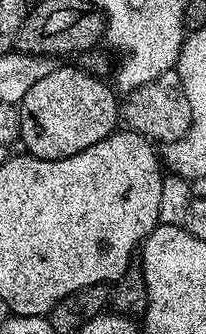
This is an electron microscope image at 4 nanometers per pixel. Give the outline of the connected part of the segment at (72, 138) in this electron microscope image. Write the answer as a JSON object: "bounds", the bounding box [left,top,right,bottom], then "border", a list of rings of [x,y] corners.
{"bounds":[17,66,120,159],"border":[[[55,66],[17,104],[21,146],[26,146],[23,148],[38,159],[63,159],[84,153],[96,141],[114,134],[120,123],[120,99],[115,88],[107,83],[78,67]]]}

